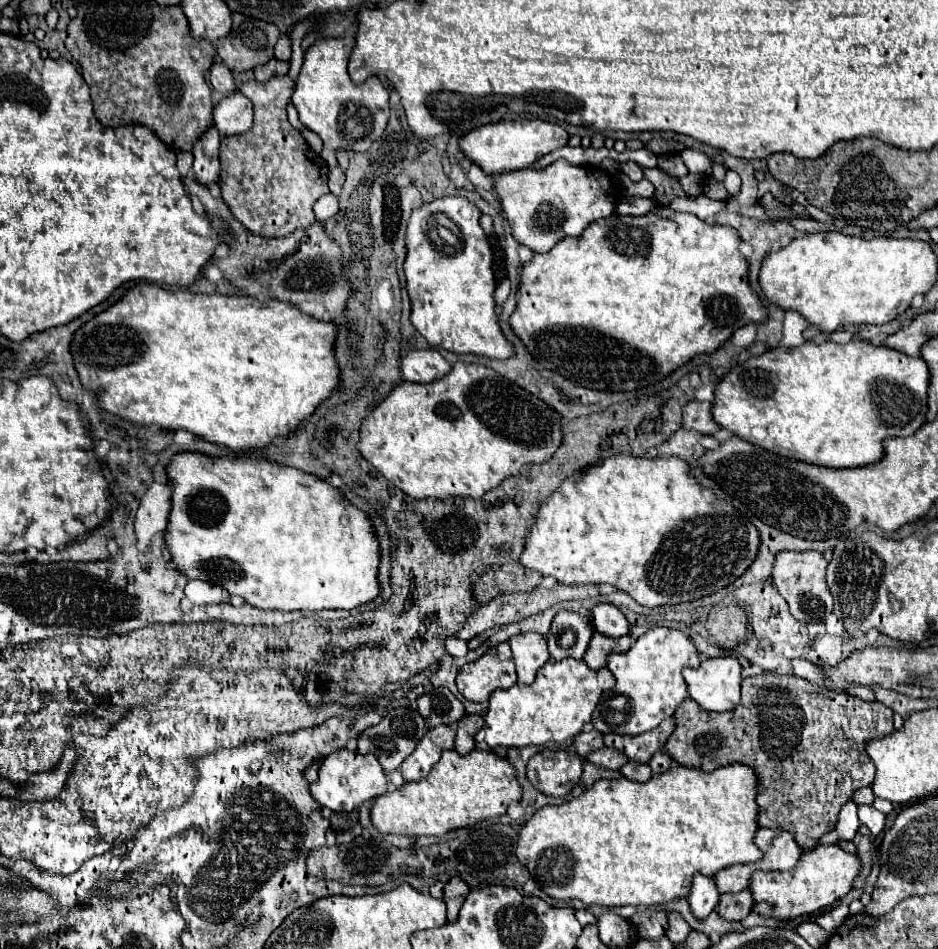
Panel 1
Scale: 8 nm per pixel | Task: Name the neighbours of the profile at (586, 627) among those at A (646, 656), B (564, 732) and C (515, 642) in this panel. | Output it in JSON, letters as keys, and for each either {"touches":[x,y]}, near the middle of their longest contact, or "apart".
{"A":"apart","B":{"touches":[567,657]},"C":{"touches":[547,647]}}

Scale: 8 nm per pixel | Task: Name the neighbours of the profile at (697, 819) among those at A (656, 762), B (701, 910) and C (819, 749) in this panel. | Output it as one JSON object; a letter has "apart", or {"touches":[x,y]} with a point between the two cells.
{"A":{"touches":[663,772]},"B":{"touches":[693,879]},"C":{"touches":[725,766]}}

